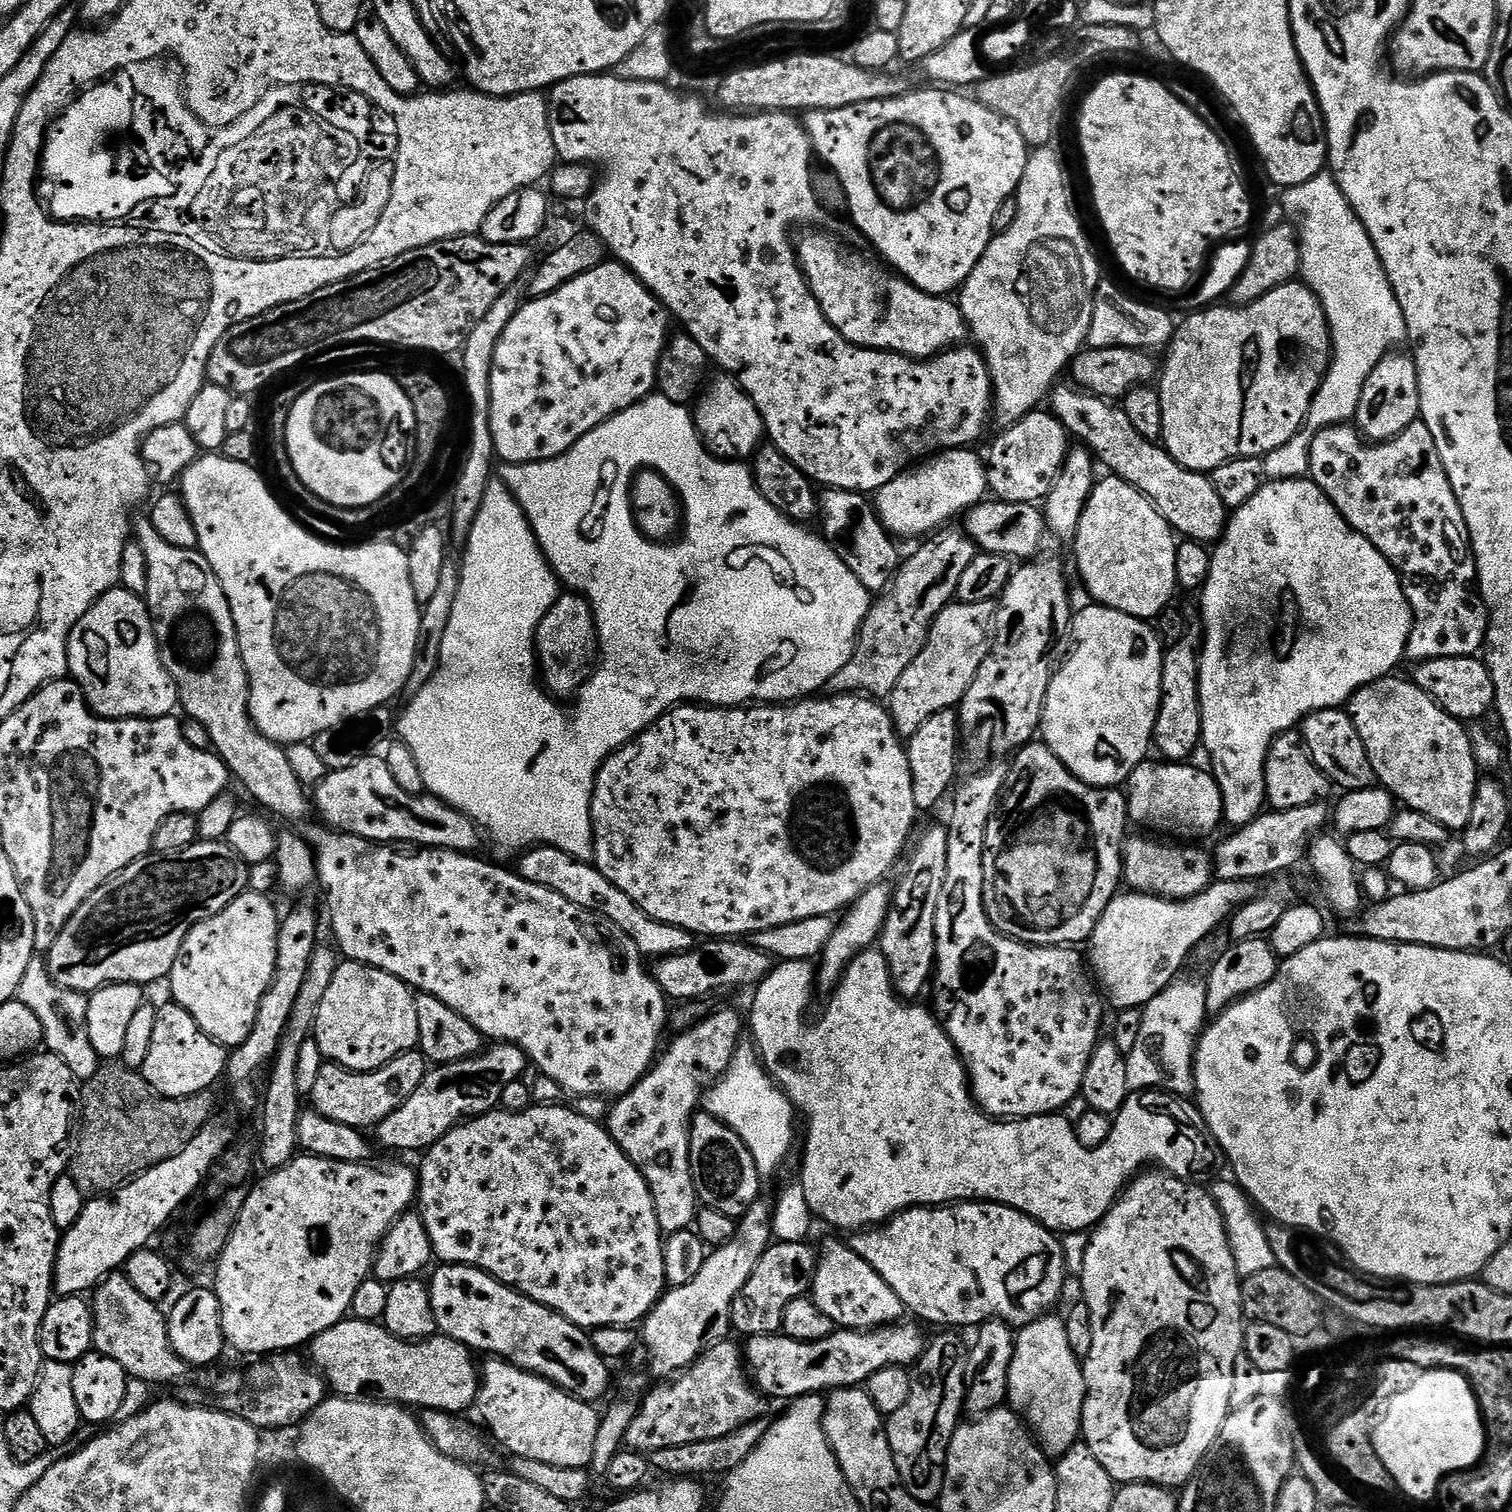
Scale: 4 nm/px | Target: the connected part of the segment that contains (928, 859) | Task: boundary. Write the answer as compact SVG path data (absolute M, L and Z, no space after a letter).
M943 823L936 824L926 829L918 840L916 849L915 844L911 849L912 861L904 877L894 884L892 905L878 941L878 950L886 958L897 997L909 1002L920 998L936 971L936 919L938 898L942 898L942 886L946 882L948 829Z

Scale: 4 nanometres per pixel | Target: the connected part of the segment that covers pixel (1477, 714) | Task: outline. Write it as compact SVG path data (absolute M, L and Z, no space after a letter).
M1451 656L1450 658L1422 660L1413 663L1411 667L1412 673L1410 673L1410 679L1412 683L1418 685L1422 690L1426 690L1426 694L1430 694L1436 699L1438 706L1442 706L1442 710L1446 710L1446 714L1450 714L1454 719L1461 722L1469 722L1468 720L1480 722L1483 721L1480 719L1488 711L1490 713L1493 711L1496 702L1496 687L1494 686L1494 678L1483 659L1476 656Z

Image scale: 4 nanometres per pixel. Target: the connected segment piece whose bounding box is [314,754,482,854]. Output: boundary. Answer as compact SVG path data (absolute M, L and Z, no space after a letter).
M376 754L363 756L358 762L354 762L354 766L346 770L329 772L328 777L321 784L315 785L314 808L315 811L316 808L320 811L319 819L327 827L337 832L348 832L351 836L357 836L363 840L371 840L380 846L392 846L399 842L404 846L446 848L449 852L472 854L477 851L475 848L479 846L480 840L482 841L481 829L457 808L452 808L427 794L422 796L406 794L406 790L402 790L402 786L394 782L394 774L390 774L386 762Z

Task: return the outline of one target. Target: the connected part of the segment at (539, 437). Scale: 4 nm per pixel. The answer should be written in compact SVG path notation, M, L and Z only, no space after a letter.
M619 262L600 264L594 270L566 282L566 286L562 286L550 294L521 303L518 314L514 314L514 318L510 318L510 326L506 326L506 330L502 330L502 338L498 338L498 350L494 350L494 362L490 374L488 417L490 418L492 446L495 455L506 464L533 464L539 460L558 458L563 452L573 448L582 437L590 434L590 430L594 430L602 422L606 422L610 417L617 416L622 410L639 404L641 400L653 395L656 388L656 371L660 355L668 347L670 339L668 320L670 321L668 309L653 296L652 291L629 268Z

